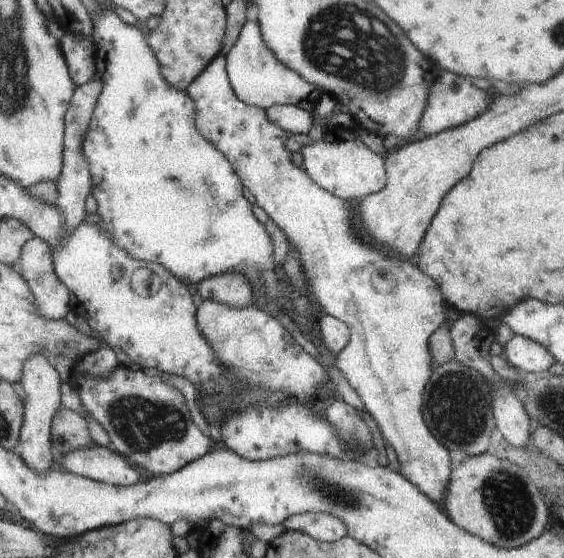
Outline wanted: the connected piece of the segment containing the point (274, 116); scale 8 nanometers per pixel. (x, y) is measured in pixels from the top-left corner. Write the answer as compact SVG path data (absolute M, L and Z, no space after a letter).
M276 105L266 109L267 118L287 135L306 134L313 126L313 114L299 105Z

